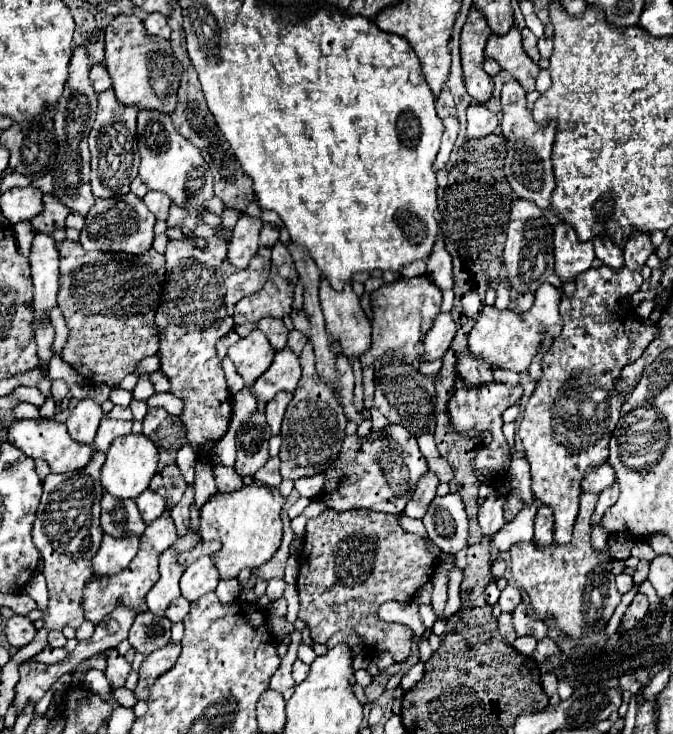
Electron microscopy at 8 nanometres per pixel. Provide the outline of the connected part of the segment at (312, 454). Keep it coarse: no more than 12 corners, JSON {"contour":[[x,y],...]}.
{"contour":[[315,354],[281,424],[281,476],[325,472],[347,418],[315,376]]}

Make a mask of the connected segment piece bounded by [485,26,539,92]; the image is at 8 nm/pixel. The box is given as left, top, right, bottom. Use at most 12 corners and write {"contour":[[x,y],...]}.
{"contour":[[521,30],[491,36],[485,54],[535,90],[539,66],[523,52]]}

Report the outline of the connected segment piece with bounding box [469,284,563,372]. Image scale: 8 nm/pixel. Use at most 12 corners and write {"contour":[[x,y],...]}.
{"contour":[[543,284],[523,316],[485,306],[471,354],[525,372],[543,334],[561,332],[559,292]]}

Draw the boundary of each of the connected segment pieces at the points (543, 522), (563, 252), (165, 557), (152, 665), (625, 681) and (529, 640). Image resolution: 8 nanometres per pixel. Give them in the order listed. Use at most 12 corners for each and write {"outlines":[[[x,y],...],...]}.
{"outlines":[[[543,504],[535,514],[533,544],[553,544],[553,514]],[[555,228],[555,274],[571,282],[593,262],[593,242]],[[187,536],[159,556],[161,578],[147,594],[147,608],[155,616],[179,594],[183,568],[177,554],[193,548],[199,536]],[[167,644],[151,652],[139,670],[135,696],[147,700],[151,684],[173,668],[181,646]],[[625,674],[619,680],[623,692],[637,694],[641,684],[633,674]],[[521,636],[513,642],[519,654],[531,656],[537,640]]]}

